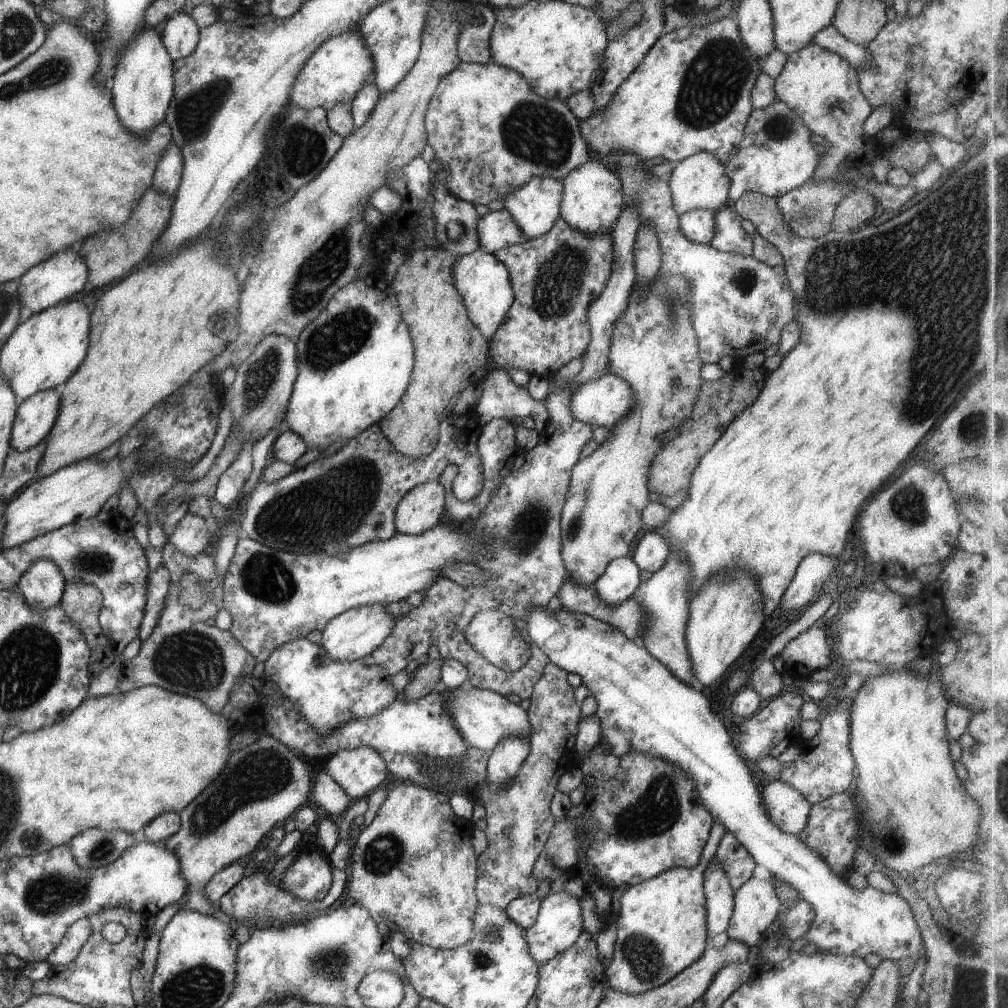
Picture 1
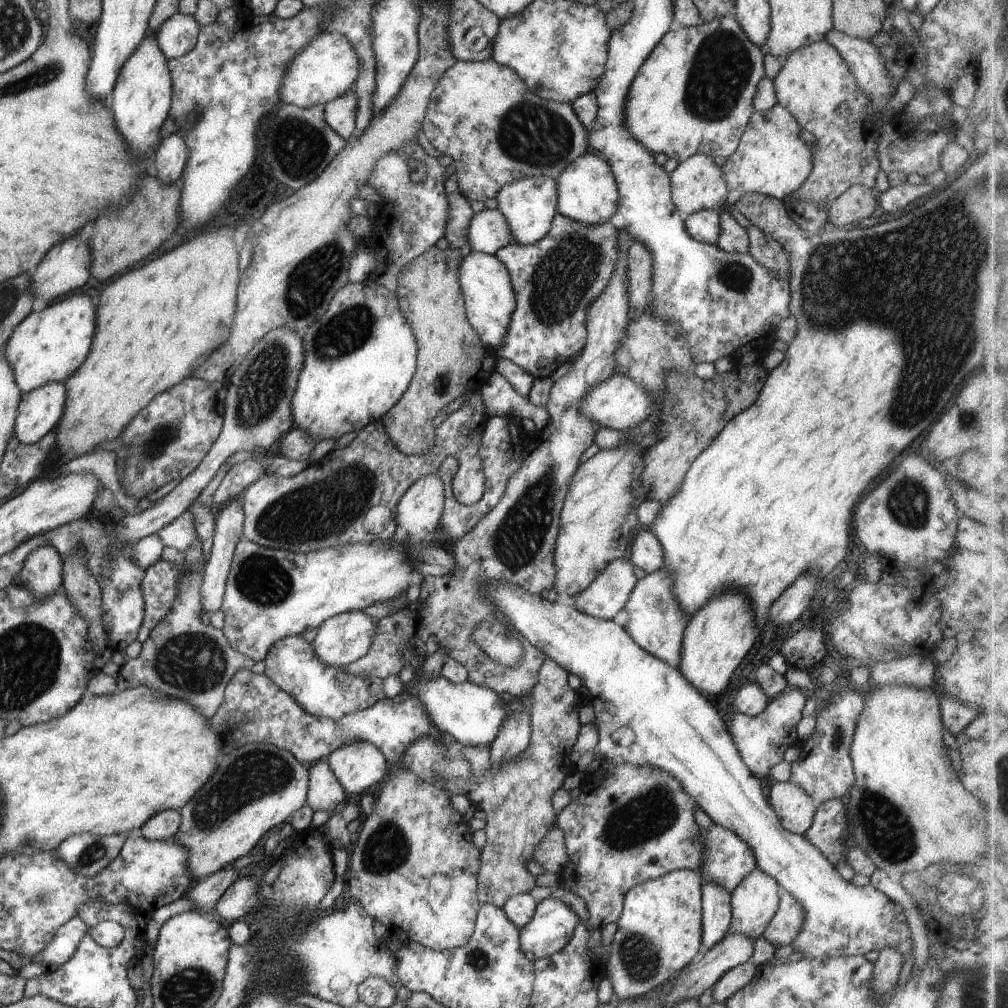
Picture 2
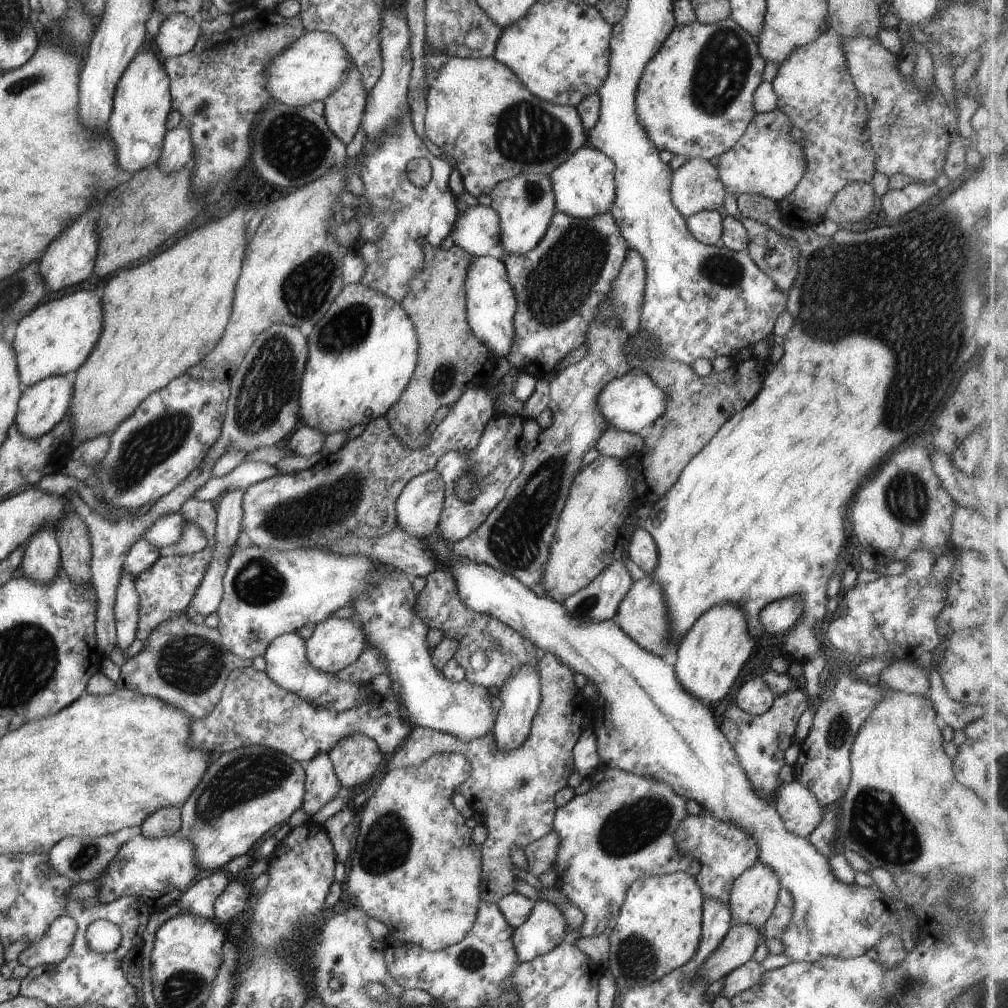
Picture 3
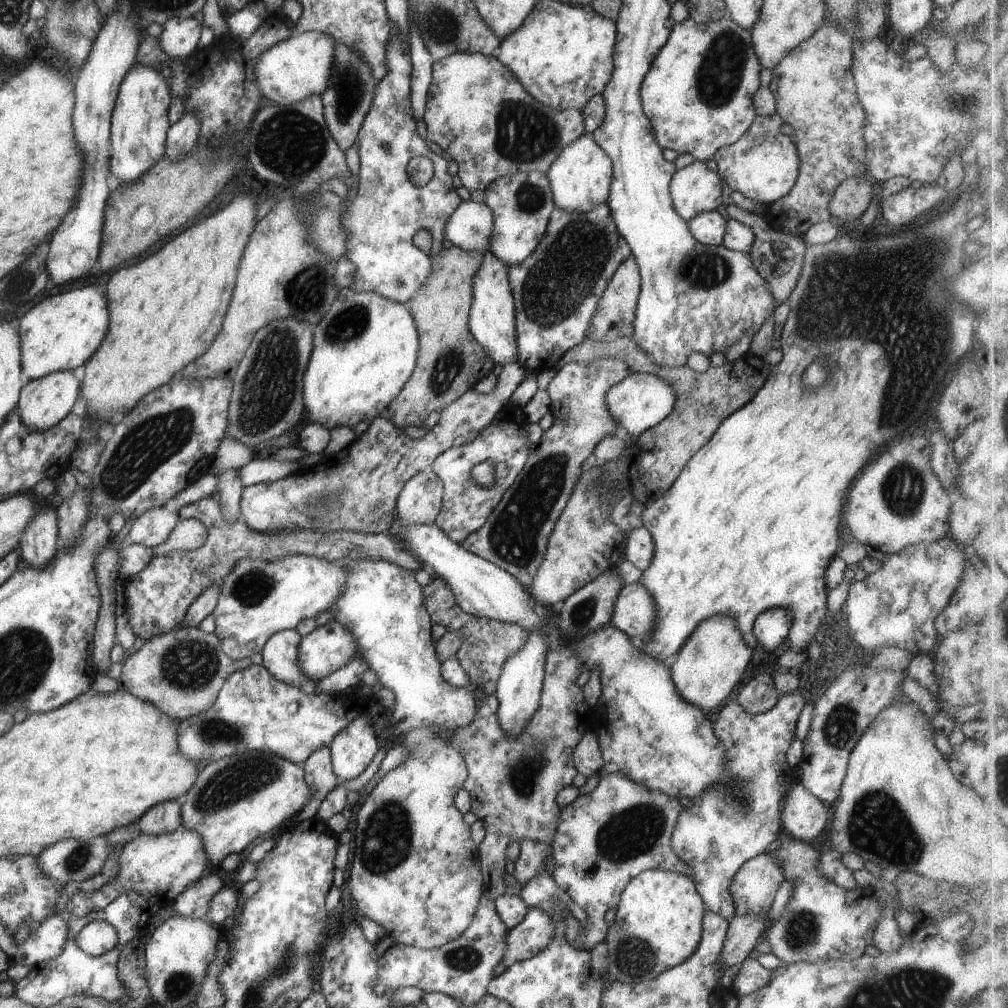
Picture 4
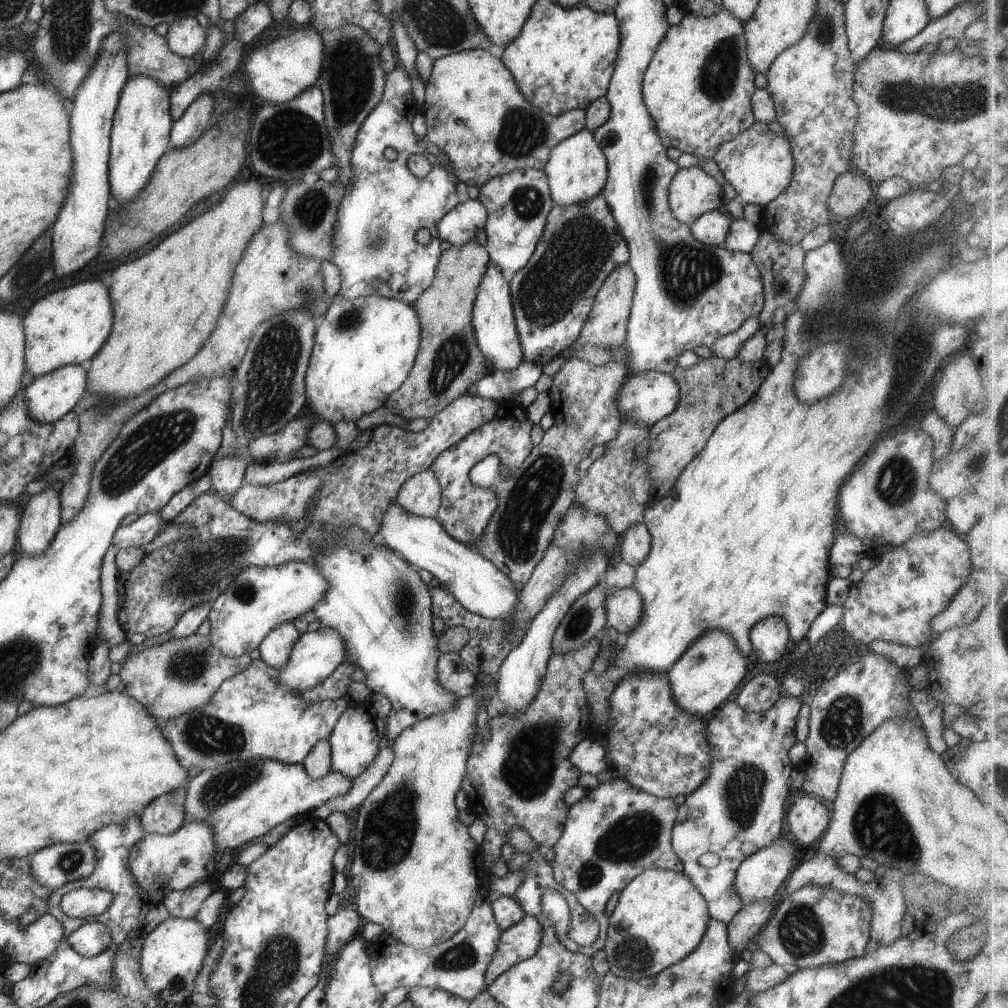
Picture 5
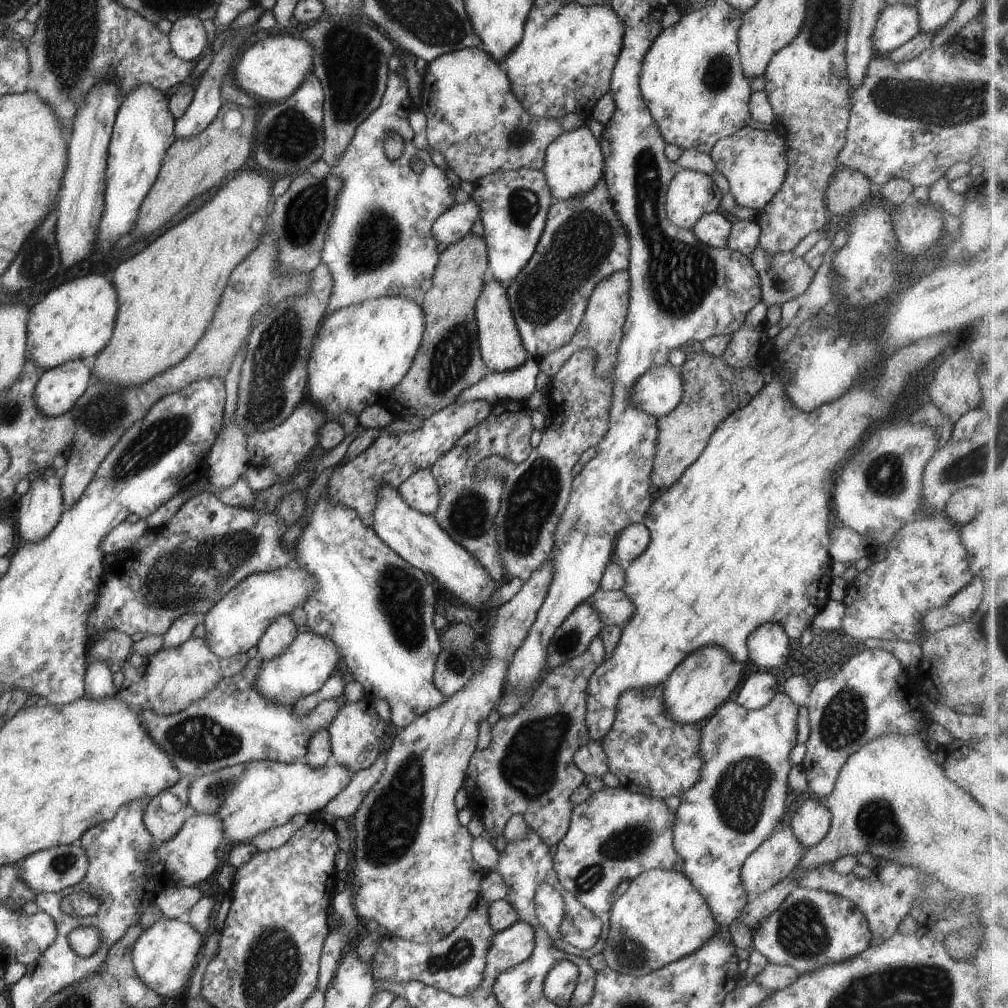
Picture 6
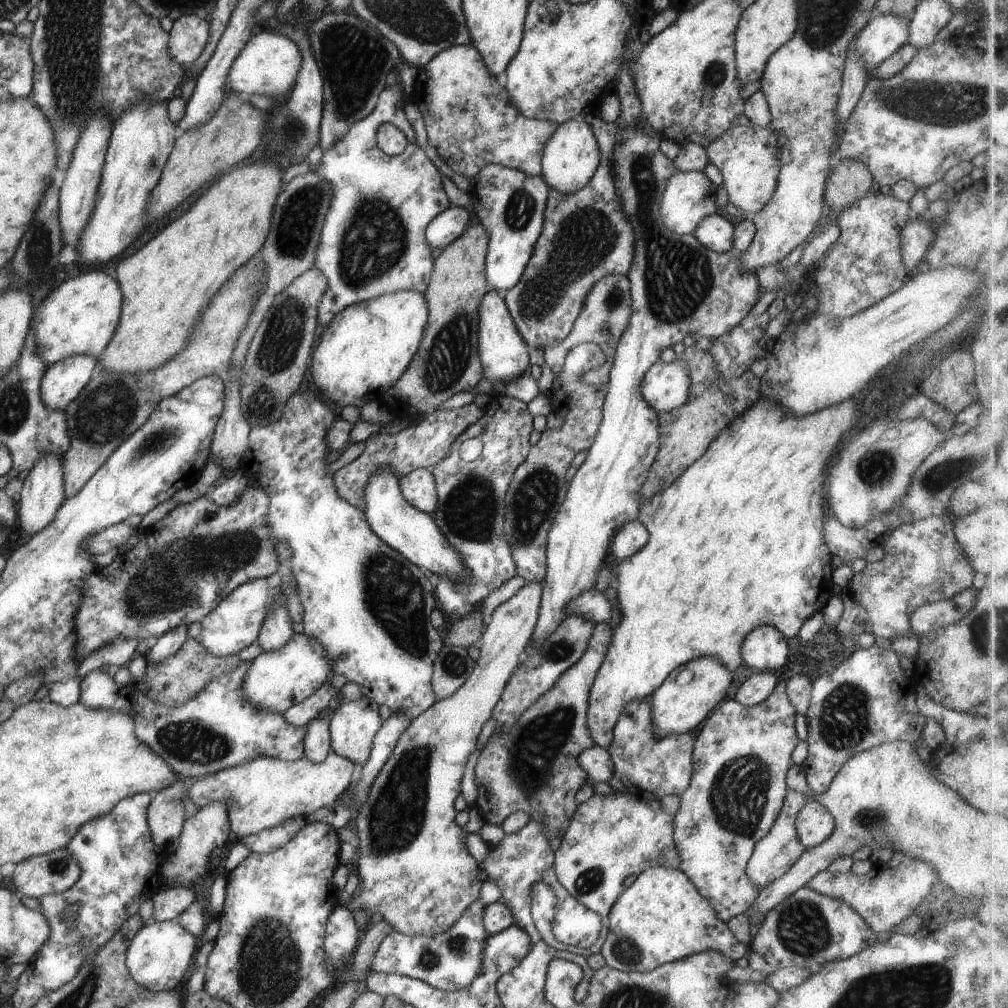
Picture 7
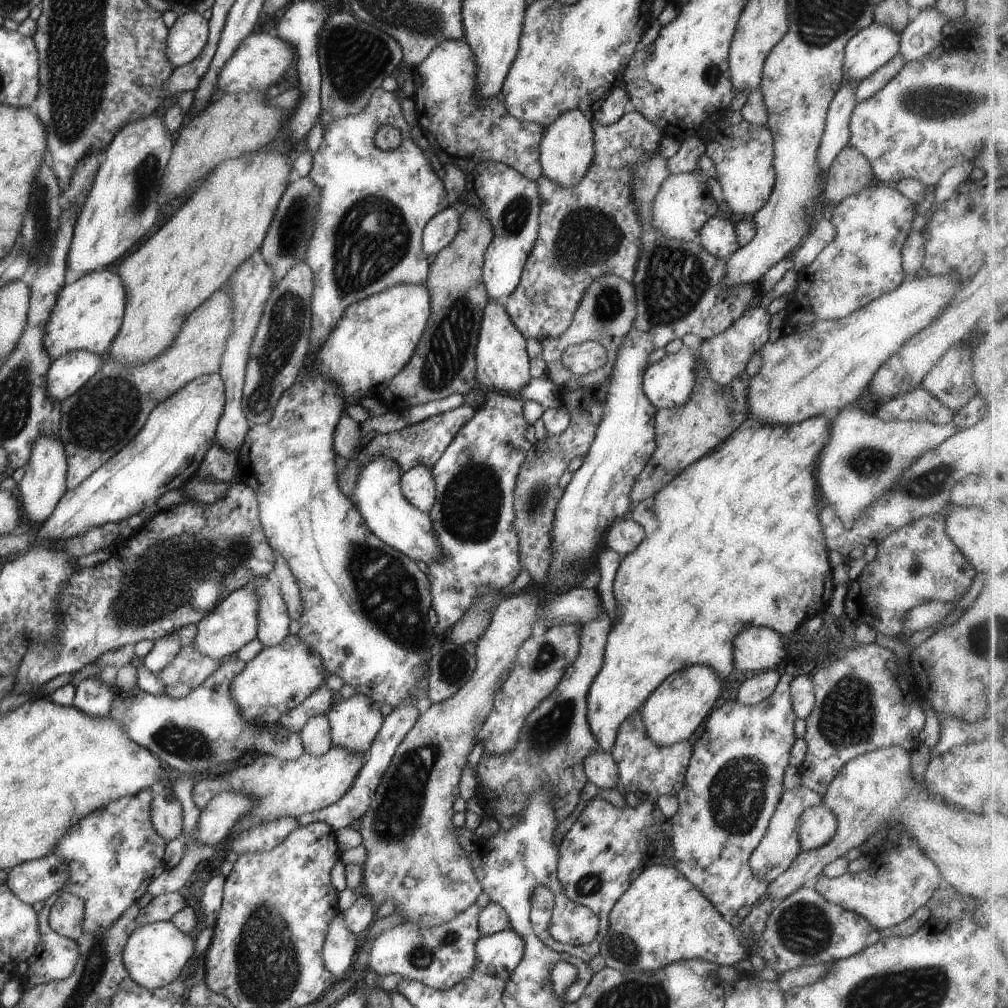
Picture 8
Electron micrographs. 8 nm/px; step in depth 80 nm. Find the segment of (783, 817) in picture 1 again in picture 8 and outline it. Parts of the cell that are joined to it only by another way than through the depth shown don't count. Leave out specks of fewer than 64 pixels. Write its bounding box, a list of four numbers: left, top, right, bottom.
[797,805,837,851]

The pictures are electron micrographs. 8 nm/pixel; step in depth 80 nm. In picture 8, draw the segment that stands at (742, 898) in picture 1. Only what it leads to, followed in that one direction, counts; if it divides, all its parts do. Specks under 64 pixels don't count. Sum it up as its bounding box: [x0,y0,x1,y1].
[749,786,821,883]

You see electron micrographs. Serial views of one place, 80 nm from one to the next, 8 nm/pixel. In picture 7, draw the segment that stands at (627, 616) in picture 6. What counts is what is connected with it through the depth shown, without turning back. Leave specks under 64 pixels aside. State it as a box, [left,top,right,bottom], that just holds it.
[567,588,613,623]

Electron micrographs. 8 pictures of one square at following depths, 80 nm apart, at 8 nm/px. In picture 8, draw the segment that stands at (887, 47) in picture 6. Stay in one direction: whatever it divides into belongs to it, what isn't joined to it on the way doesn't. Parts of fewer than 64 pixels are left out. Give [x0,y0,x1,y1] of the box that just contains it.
[843,21,899,82]

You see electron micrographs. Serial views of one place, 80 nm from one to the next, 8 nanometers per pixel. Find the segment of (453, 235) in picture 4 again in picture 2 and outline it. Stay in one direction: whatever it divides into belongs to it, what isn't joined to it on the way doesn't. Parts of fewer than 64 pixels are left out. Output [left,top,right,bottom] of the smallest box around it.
[467,209,516,255]

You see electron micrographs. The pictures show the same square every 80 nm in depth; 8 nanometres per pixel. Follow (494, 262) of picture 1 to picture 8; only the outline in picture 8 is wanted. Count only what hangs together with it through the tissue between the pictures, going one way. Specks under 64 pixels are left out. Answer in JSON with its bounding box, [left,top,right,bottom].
[475,298,532,396]

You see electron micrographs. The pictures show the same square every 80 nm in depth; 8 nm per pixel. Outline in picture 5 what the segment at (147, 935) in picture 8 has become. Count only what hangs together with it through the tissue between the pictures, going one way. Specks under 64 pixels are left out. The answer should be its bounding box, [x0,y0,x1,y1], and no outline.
[141,917,210,1004]

